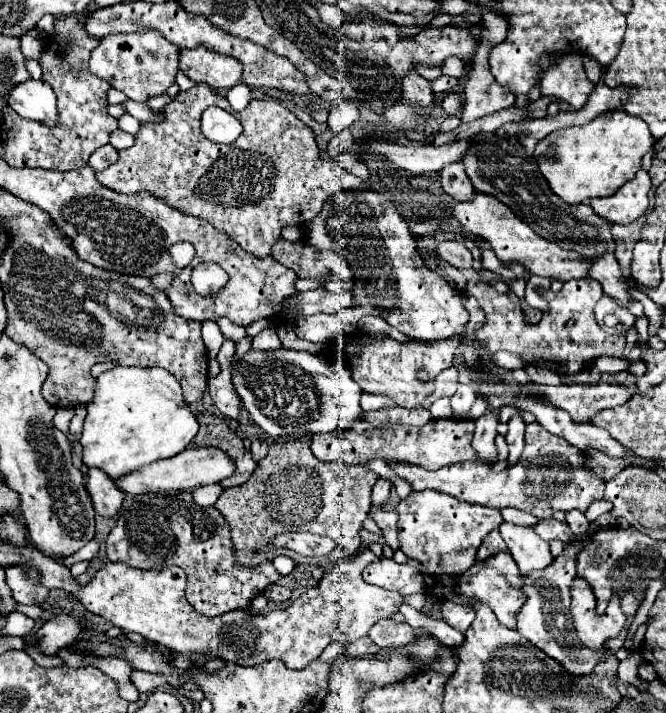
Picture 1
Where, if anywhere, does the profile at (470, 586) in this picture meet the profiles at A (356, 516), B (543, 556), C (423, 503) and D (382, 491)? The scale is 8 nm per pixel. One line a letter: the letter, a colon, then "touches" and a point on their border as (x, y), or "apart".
A: apart
B: touches (515, 562)
C: touches (464, 572)
D: apart

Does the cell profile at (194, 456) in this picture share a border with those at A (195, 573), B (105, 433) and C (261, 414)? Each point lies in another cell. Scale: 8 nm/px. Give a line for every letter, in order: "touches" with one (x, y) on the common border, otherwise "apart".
A: touches (164, 492)
B: touches (152, 462)
C: apart

